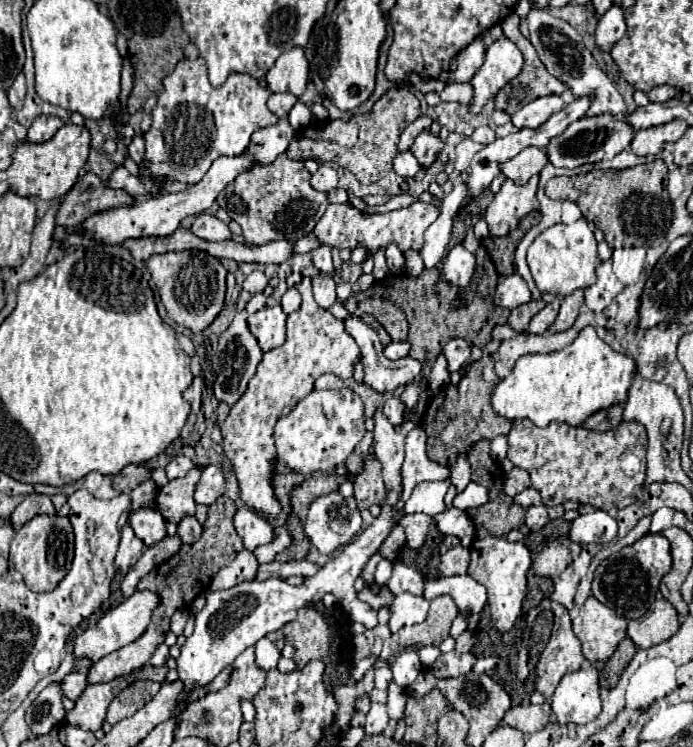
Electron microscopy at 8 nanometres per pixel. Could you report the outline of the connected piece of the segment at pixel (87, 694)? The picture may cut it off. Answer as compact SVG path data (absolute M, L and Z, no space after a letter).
M120 677L110 683L98 683L98 685L88 685L86 691L78 697L76 707L66 713L66 721L70 725L88 729L88 731L98 731L106 719L108 705L112 699L128 687L128 679Z

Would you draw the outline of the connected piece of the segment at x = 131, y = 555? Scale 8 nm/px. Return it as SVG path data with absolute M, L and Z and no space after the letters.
M126 525L124 531L122 531L118 555L116 555L118 569L124 571L124 573L128 573L136 565L136 561L142 557L142 553L144 553L144 543L134 535L132 527Z

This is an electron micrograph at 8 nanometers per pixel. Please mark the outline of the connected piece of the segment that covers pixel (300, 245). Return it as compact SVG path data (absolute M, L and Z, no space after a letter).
M309 233L308 235L301 237L300 239L295 240L295 245L293 247L293 252L296 253L307 253L310 252L321 244L318 238L313 234Z

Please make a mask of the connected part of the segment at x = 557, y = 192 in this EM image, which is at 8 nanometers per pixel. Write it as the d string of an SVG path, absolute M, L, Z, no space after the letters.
M662 159L622 171L590 171L578 177L554 177L546 185L546 195L558 201L578 203L586 221L604 231L608 243L622 233L634 245L650 245L668 231L672 203L667 191L668 167Z

